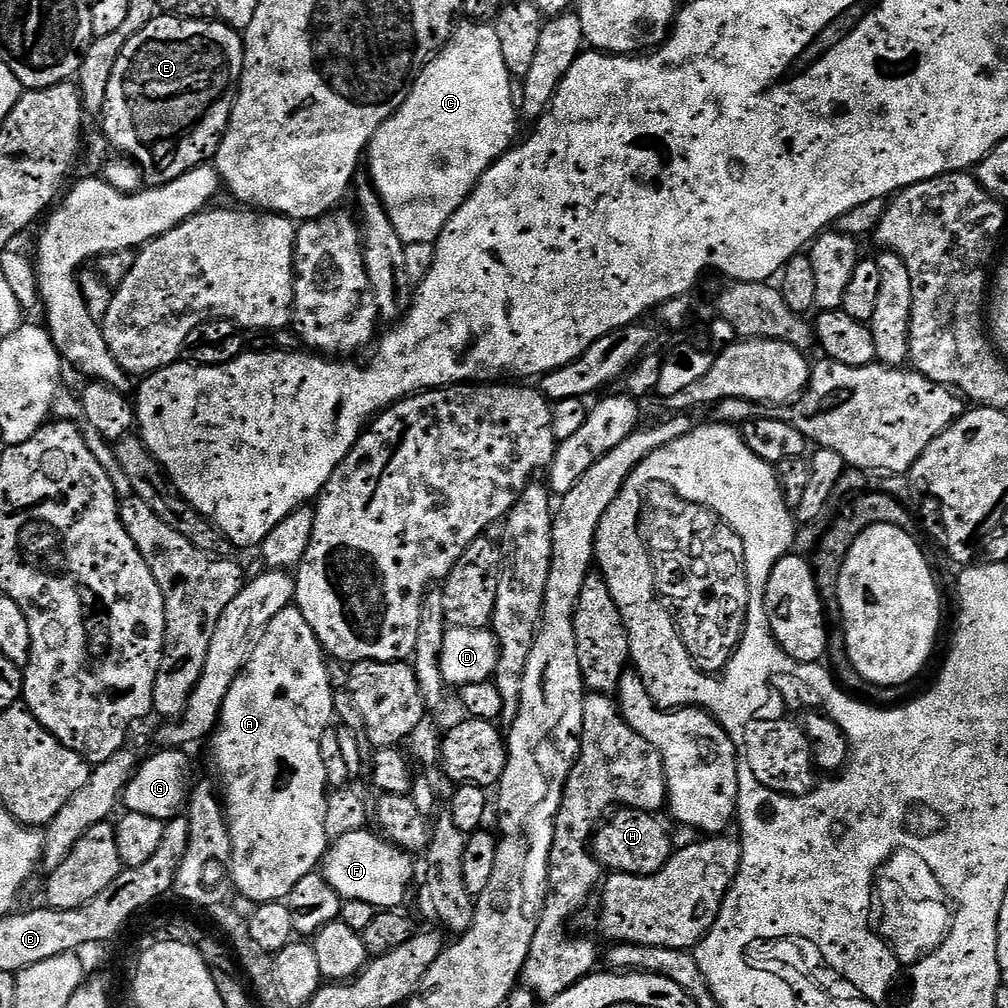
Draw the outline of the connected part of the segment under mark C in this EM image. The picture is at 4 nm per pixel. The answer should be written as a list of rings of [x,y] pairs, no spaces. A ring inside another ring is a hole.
[[[488,22],[461,23],[448,43],[419,69],[407,89],[406,102],[374,134],[366,153],[370,183],[405,244],[436,241],[448,219],[466,202],[481,174],[513,147],[518,108],[514,96],[512,100],[512,84],[514,77],[508,73],[506,58],[502,58],[495,27]]]

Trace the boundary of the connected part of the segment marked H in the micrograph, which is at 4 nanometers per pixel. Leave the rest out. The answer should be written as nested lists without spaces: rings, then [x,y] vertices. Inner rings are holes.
[[[617,807],[607,819],[595,829],[590,841],[590,851],[601,869],[612,874],[625,872],[631,876],[649,876],[666,866],[666,862],[672,857],[674,843],[672,844],[667,830],[656,821],[657,817],[653,813],[637,808]]]

